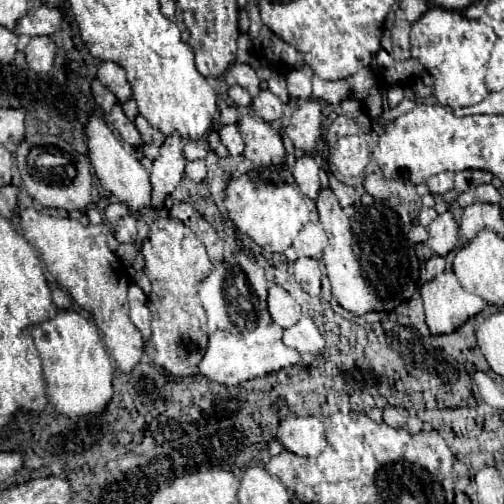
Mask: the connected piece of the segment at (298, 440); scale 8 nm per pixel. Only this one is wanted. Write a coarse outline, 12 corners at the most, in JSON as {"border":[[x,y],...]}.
{"border":[[286,417],[278,441],[286,451],[316,457],[326,447],[320,417]]}

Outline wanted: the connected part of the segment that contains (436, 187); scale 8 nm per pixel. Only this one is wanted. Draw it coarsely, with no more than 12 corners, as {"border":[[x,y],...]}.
{"border":[[438,173],[426,181],[432,195],[454,189],[454,173]]}

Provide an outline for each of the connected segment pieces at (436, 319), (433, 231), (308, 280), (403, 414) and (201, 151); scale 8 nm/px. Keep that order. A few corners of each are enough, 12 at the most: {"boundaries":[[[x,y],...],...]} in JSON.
{"boundaries":[[[452,271],[422,285],[432,335],[452,333],[486,301]],[[450,211],[428,225],[426,245],[446,257],[458,247],[458,223]],[[300,257],[294,277],[302,289],[320,295],[320,263]],[[386,407],[382,417],[390,427],[404,427],[408,411]],[[186,141],[184,155],[188,161],[204,159],[208,153],[200,141]]]}

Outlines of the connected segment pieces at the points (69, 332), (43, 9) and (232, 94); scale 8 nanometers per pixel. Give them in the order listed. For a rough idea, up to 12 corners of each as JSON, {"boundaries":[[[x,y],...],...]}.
{"boundaries":[[[76,311],[30,327],[52,407],[104,415],[112,363]],[[56,7],[30,9],[16,33],[54,35],[62,13]],[[240,85],[230,87],[228,97],[238,107],[250,107],[252,97]]]}

